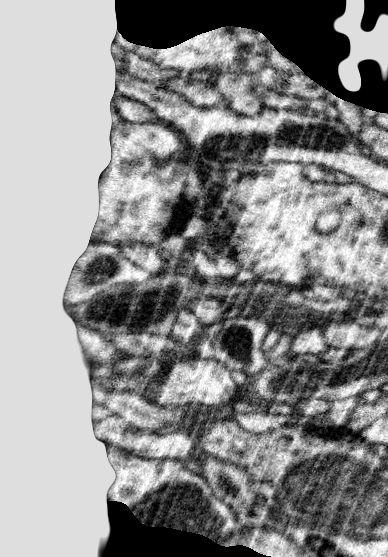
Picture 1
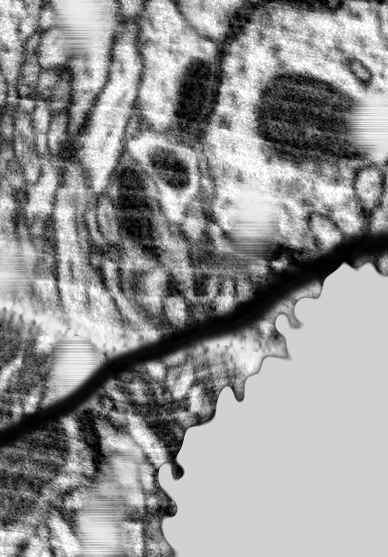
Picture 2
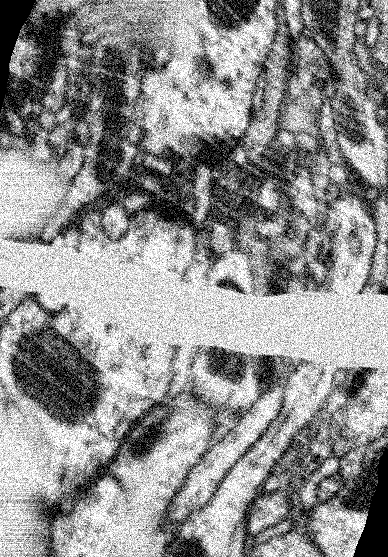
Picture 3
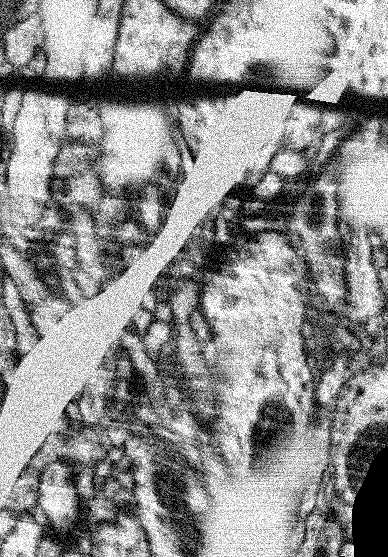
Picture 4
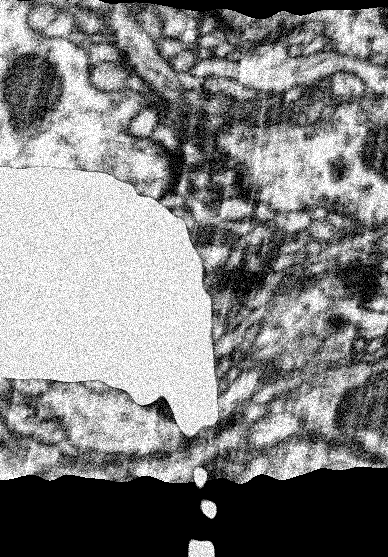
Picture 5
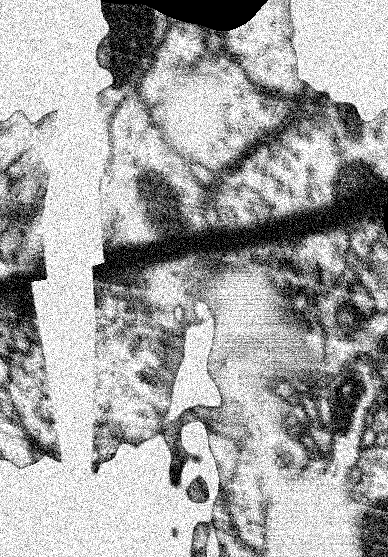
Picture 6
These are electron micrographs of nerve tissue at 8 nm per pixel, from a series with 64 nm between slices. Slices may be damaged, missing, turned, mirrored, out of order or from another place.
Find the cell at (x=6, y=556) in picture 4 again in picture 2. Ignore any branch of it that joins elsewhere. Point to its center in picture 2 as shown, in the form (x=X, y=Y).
(x=66, y=545)

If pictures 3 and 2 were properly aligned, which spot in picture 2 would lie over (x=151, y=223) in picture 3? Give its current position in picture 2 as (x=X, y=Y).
(x=278, y=235)

